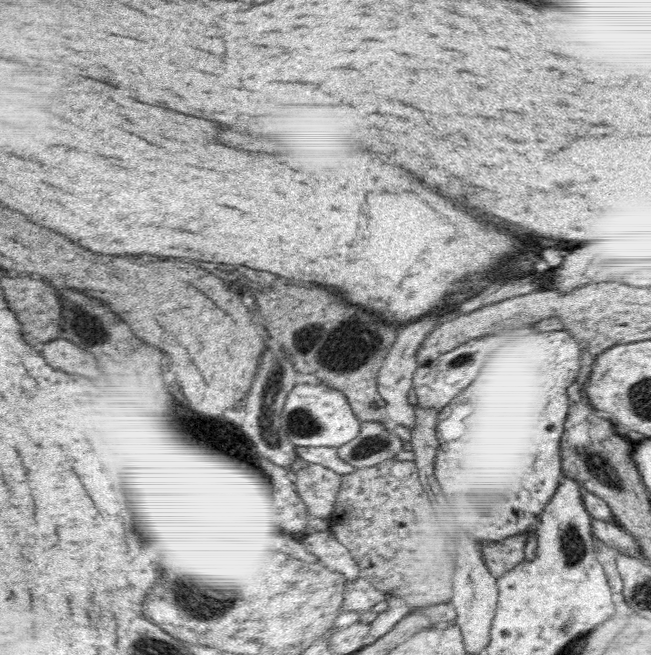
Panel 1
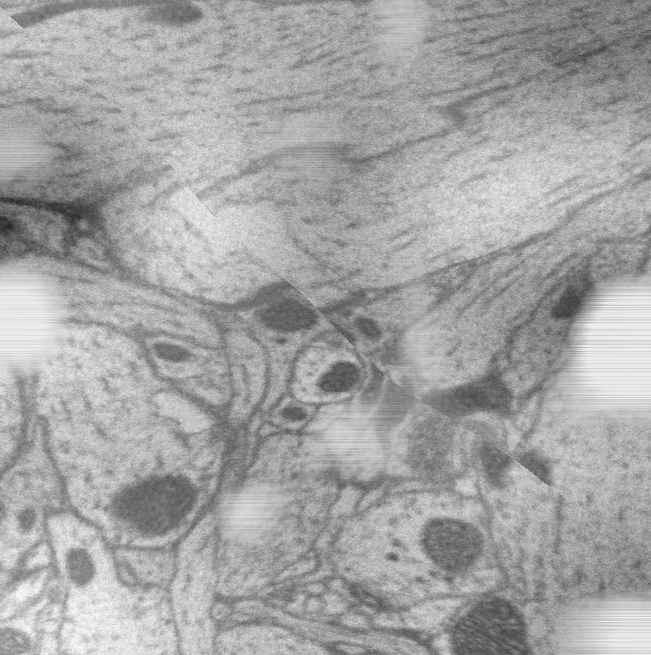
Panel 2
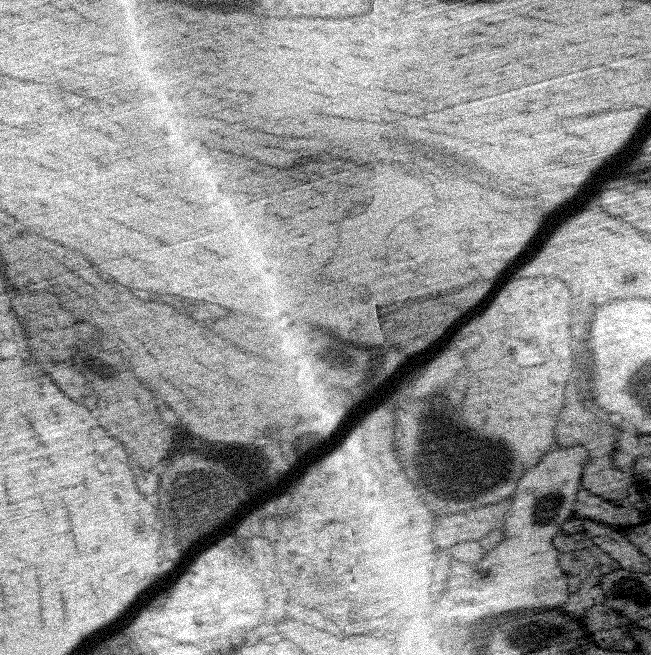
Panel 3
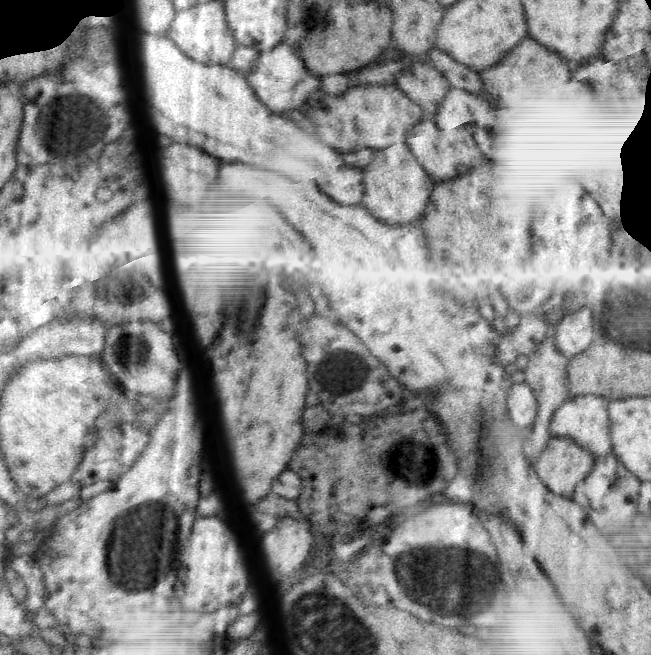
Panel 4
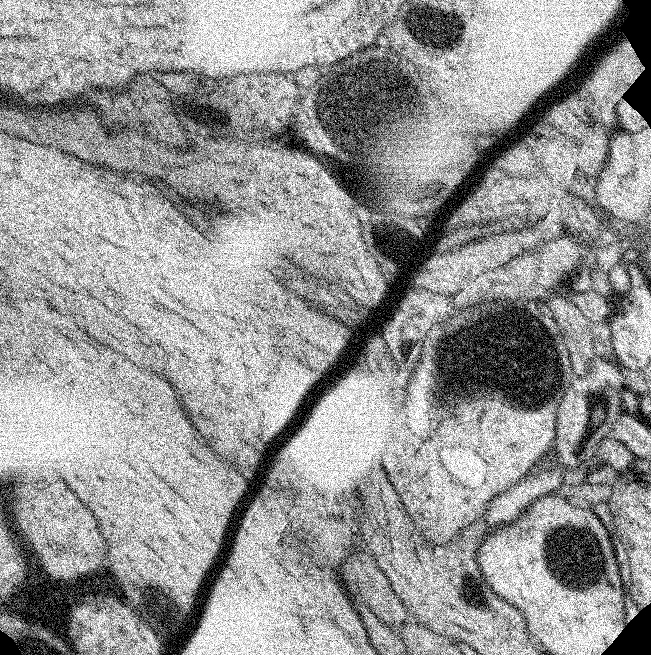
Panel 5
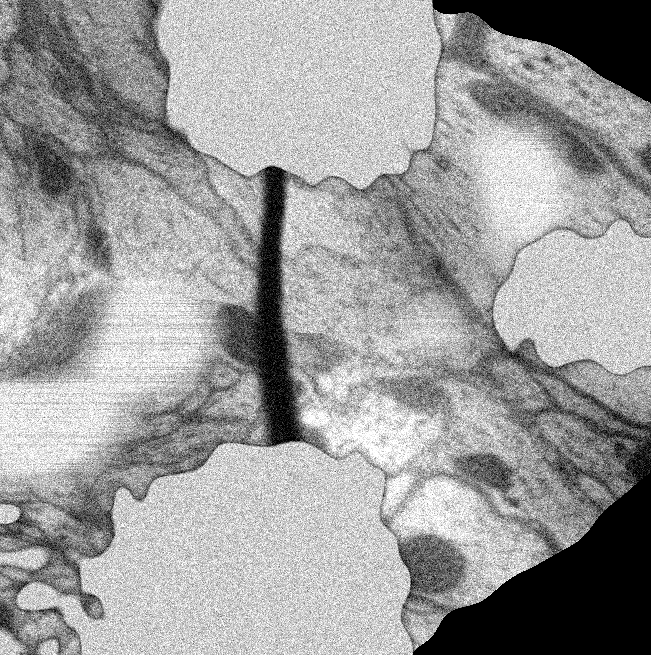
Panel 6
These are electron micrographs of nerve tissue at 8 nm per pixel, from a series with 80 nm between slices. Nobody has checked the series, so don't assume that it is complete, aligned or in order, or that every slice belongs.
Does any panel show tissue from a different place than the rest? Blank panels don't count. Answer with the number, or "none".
4

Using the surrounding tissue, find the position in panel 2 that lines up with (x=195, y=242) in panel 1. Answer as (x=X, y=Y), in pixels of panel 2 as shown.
(x=490, y=233)

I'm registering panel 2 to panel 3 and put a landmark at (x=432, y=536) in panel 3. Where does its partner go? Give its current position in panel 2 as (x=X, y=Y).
(x=171, y=565)

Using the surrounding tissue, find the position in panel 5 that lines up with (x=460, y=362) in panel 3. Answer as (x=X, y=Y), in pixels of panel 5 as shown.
(x=430, y=401)

